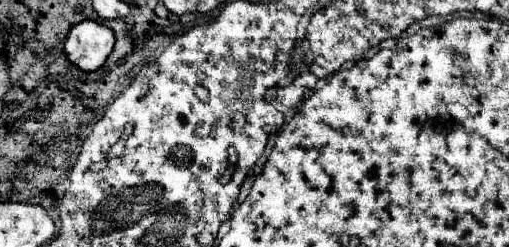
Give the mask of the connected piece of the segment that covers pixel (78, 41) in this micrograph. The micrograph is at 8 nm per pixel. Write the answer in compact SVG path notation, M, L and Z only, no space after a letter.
M83 20L75 24L67 34L63 50L75 66L85 72L93 72L103 66L113 46L115 34L111 28L93 20Z

